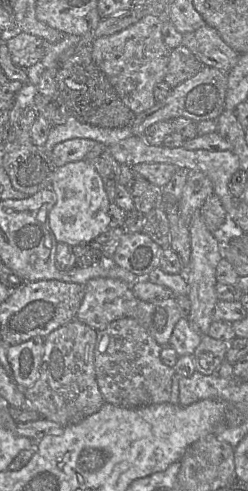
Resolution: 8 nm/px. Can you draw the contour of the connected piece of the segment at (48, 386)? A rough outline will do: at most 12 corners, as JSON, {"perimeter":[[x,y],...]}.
{"perimeter":[[97,331],[45,337],[29,408],[64,427],[99,411]]}

